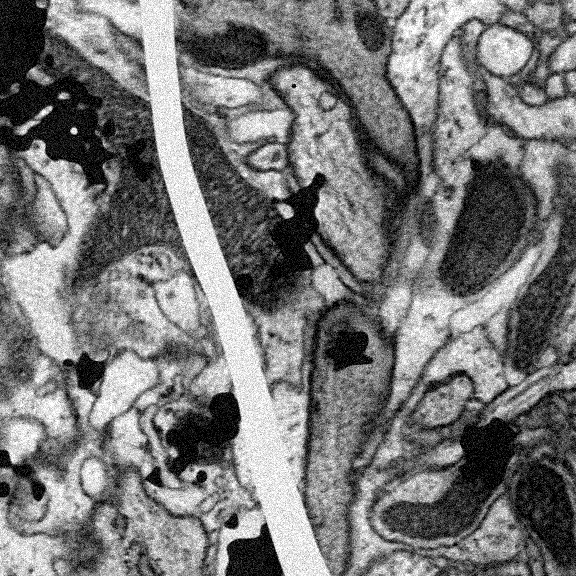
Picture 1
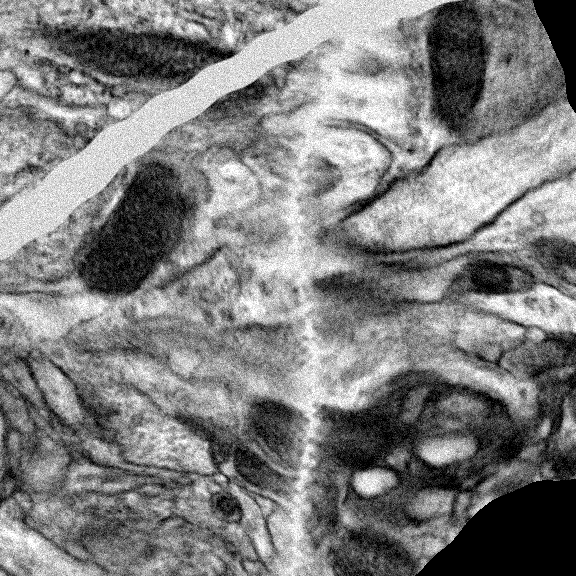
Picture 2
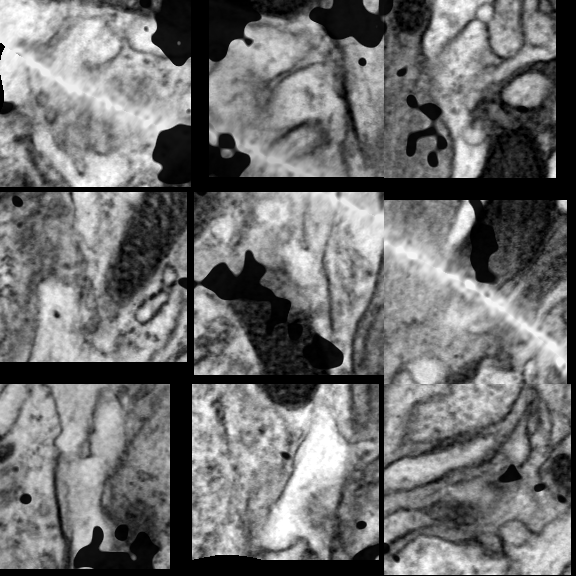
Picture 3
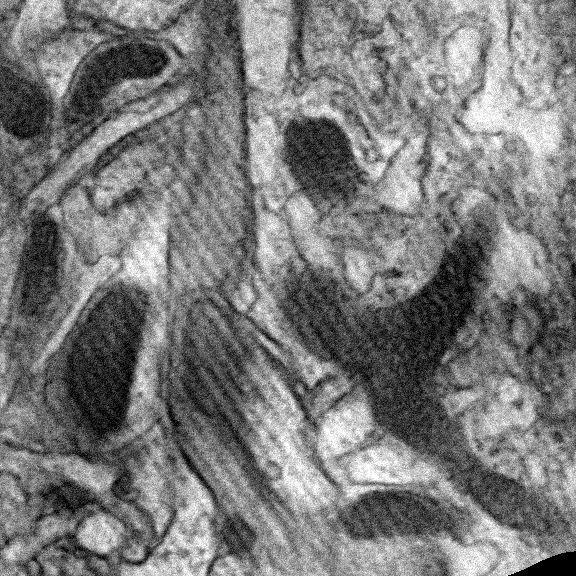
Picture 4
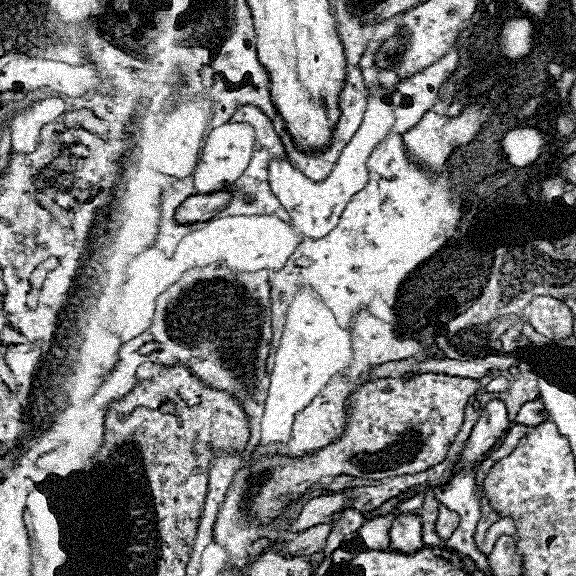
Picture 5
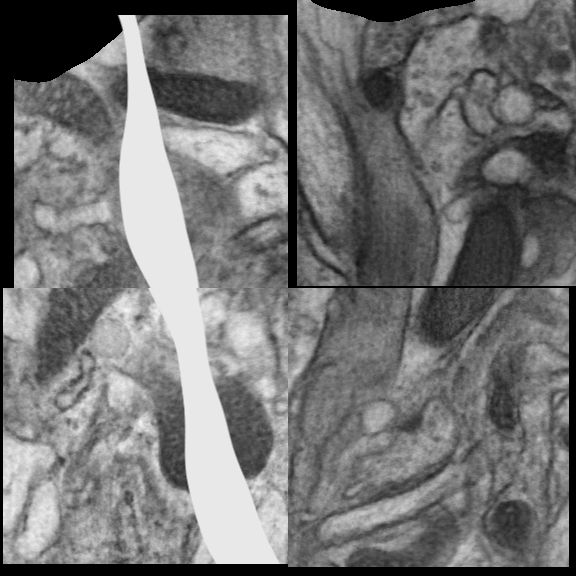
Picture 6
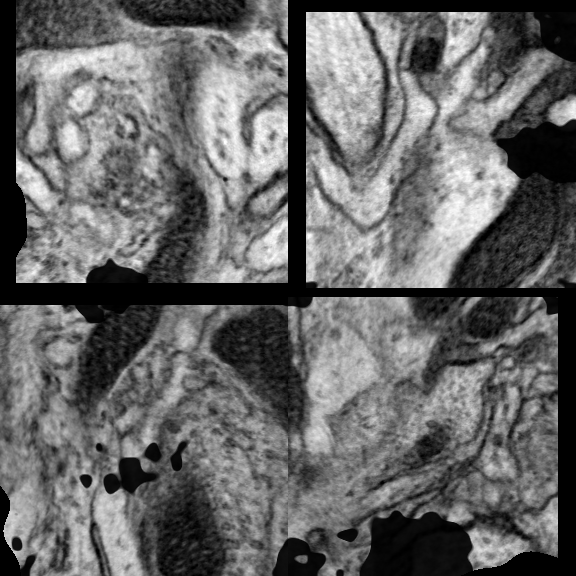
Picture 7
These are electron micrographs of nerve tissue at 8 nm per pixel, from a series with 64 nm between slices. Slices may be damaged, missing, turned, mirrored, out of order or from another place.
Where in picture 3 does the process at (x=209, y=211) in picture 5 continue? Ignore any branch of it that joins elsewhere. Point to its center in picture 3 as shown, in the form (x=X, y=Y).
(x=306, y=140)

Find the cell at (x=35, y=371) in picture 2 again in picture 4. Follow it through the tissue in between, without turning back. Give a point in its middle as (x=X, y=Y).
(x=79, y=159)

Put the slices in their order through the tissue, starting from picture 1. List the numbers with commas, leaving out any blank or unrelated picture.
1, 4, 6, 3, 2, 7, 5

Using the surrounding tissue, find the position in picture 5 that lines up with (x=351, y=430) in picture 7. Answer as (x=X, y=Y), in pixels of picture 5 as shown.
(x=312, y=427)

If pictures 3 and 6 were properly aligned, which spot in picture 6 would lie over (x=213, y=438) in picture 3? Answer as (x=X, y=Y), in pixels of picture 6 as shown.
(x=122, y=520)

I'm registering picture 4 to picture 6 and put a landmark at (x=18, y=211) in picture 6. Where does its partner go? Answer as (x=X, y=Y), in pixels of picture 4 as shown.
(x=536, y=391)

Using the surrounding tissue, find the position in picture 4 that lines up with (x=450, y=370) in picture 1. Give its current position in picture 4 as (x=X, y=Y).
(x=115, y=213)

